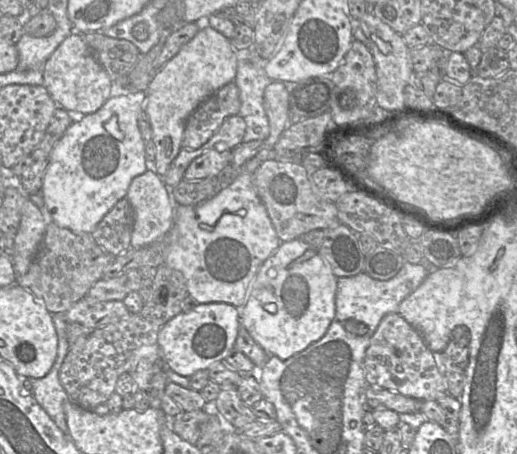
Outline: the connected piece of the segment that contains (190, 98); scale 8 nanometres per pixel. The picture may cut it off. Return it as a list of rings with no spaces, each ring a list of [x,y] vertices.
[[[210,26],[199,29],[180,51],[157,71],[142,103],[152,128],[156,172],[164,177],[182,148],[185,124],[191,113],[207,97],[235,80],[237,52],[231,41]]]

